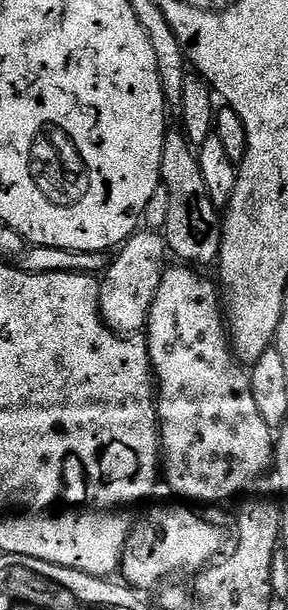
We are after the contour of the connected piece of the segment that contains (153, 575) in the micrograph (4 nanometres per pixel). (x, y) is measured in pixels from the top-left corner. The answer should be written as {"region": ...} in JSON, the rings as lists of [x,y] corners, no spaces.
{"region":[[[166,503],[149,507],[145,508],[146,516],[133,524],[130,540],[126,542],[126,550],[122,553],[120,575],[131,588],[157,588],[169,580],[166,579],[169,575],[177,571],[197,573],[223,554],[226,535],[216,524],[201,519],[196,512],[186,507],[169,507]]]}

